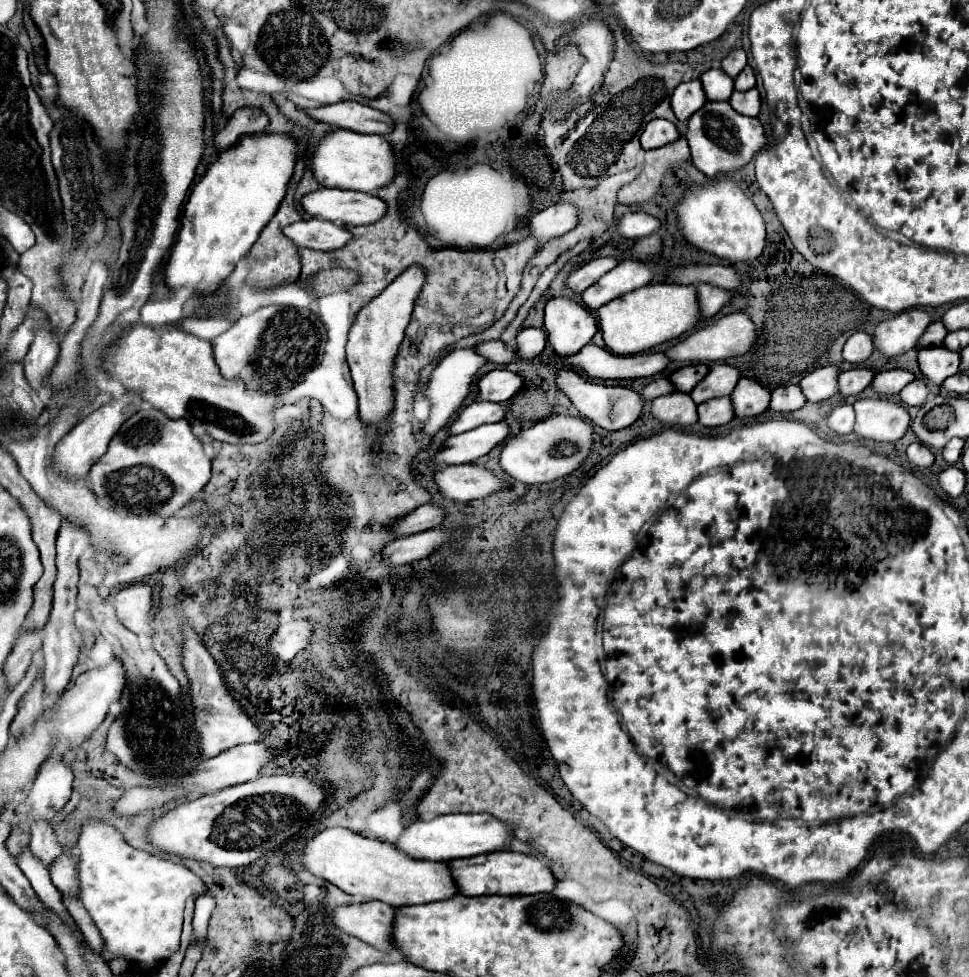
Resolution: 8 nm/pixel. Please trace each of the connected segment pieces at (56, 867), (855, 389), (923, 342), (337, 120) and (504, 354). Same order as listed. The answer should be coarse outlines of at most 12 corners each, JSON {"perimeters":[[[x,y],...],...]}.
{"perimeters":[[[76,845],[48,867],[64,907],[92,953],[104,959],[104,939],[78,899]],[[854,367],[838,375],[842,395],[864,391],[874,371]],[[942,321],[928,325],[920,337],[920,347],[942,345],[948,335]],[[356,101],[306,109],[328,125],[388,135],[390,115]],[[502,341],[480,343],[476,351],[492,363],[516,363],[514,347]]]}

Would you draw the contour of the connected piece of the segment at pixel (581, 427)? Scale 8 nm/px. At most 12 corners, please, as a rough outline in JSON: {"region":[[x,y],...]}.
{"region":[[552,415],[508,437],[500,465],[528,485],[576,471],[592,423]]}

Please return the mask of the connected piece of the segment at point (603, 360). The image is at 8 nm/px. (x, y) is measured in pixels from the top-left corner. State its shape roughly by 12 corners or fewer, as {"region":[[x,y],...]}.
{"region":[[592,343],[566,357],[600,379],[652,377],[664,353],[622,357]]}

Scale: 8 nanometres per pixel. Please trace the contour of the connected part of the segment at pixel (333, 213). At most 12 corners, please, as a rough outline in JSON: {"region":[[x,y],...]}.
{"region":[[326,187],[304,195],[314,217],[376,223],[388,205],[376,195]]}

